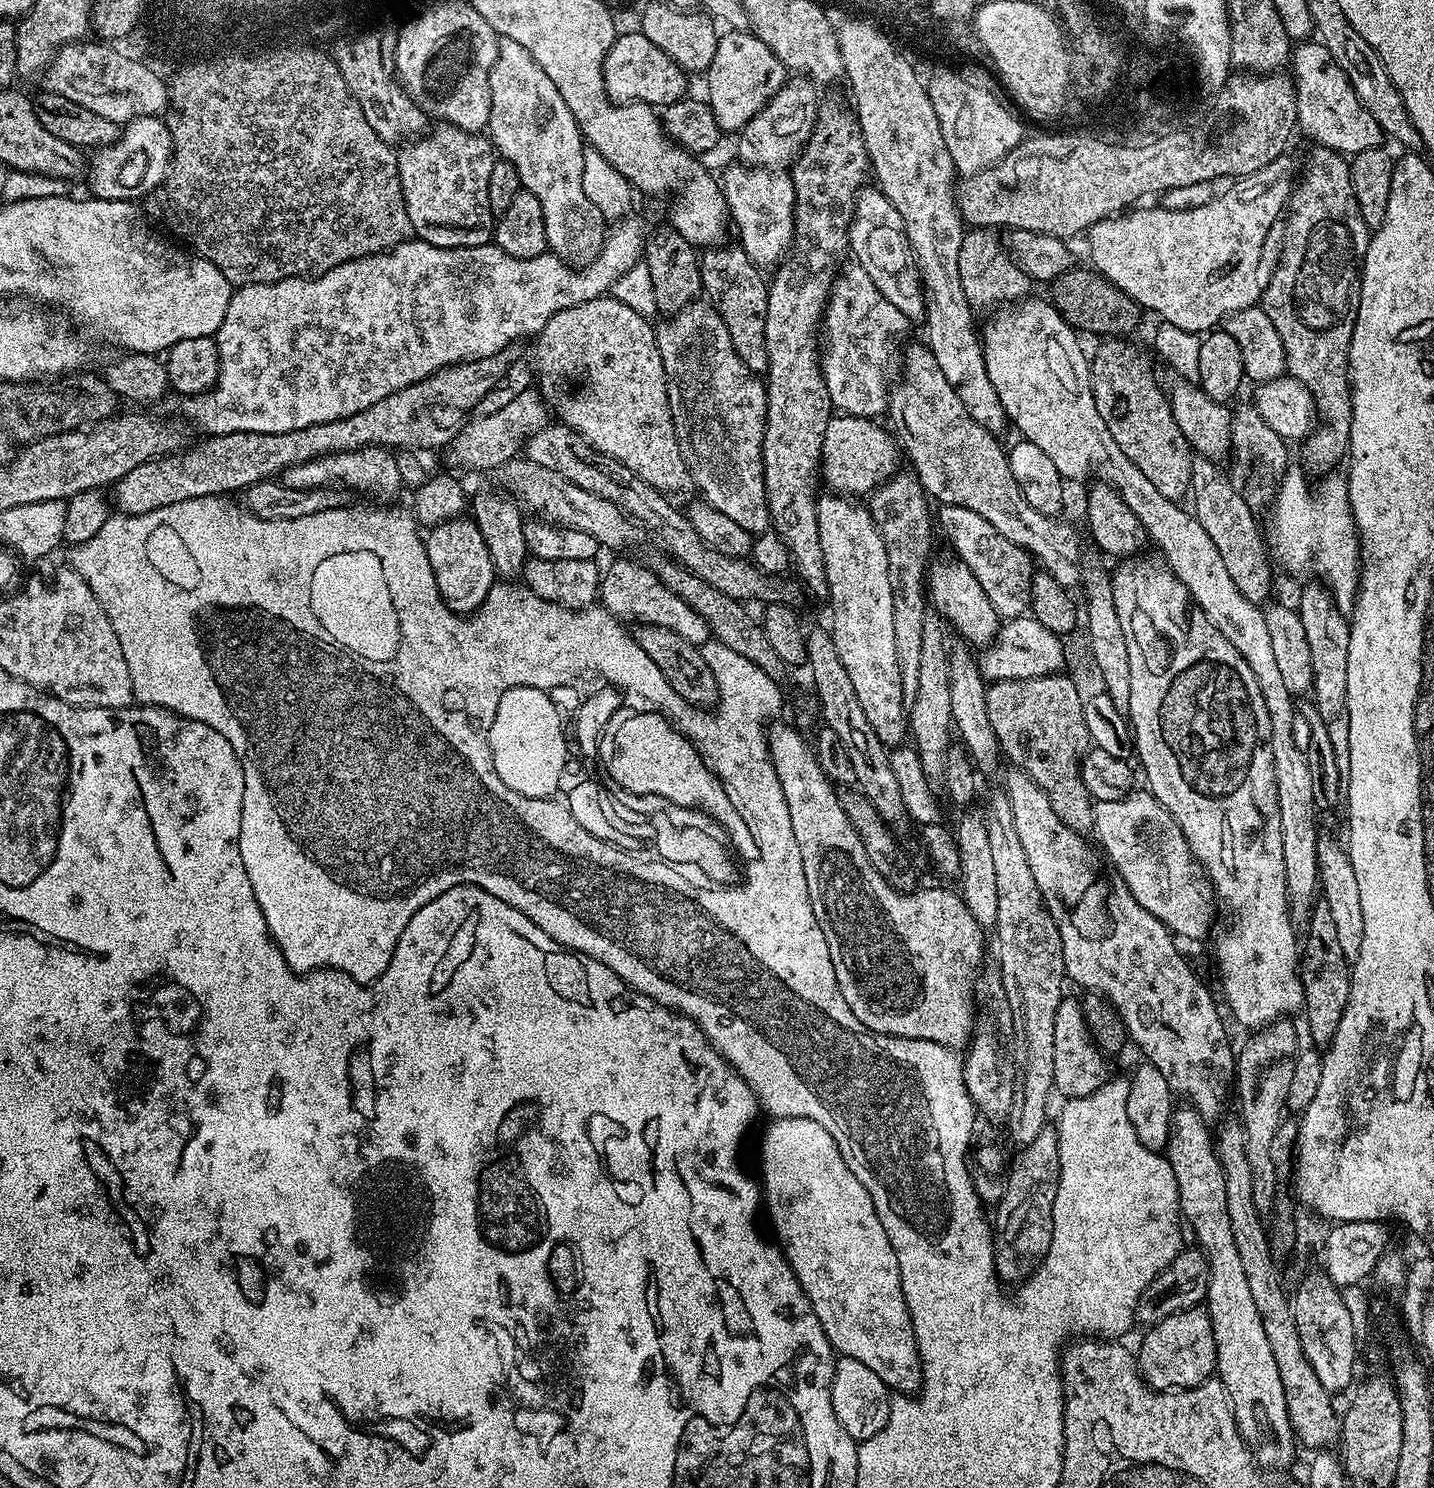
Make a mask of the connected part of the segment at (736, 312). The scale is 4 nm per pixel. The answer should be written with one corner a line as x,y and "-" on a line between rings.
735,243
727,244
708,246
699,253
702,292
712,307
718,310
718,314
724,317
726,330
730,330
730,342
734,342
736,356
742,358
744,365
752,372
764,374
768,371
766,314
769,281
765,273
744,253
743,248

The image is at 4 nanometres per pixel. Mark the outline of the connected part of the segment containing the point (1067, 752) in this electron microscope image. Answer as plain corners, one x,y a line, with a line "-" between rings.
1065,674
1035,676
1032,680
998,680
987,685
985,694
986,714
990,726
997,736
999,751
1003,759
1008,759
1012,766
1025,772
1037,784
1050,800
1050,807
1074,832
1087,833
1092,828
1092,795
1080,777
1080,762
1090,747
1090,739
1084,717
1085,697
1080,696
1076,684

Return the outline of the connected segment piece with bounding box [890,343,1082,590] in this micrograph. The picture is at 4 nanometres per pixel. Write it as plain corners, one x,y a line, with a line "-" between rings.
923,343
912,344
903,349
902,364
904,360
904,377
900,385
895,385
890,396
890,413
896,419
896,428
902,452
908,455
911,471
916,473
925,493
933,501
940,500
941,505
953,504
966,506
966,510
974,510
974,514
982,514
1002,538
1014,542
1020,548
1027,550
1028,555
1043,571
1052,575
1054,582
1062,587
1072,590
1082,580
1082,555
1080,556
1080,536
1068,524
1063,524
1063,519
1038,514
1030,502
1022,494
1018,482
1014,482
1014,474
1010,474
1010,462
1006,455
1005,445
1000,445
995,435
987,432
970,414
966,414
966,406
954,394
954,386
946,382
938,362
934,362
934,354

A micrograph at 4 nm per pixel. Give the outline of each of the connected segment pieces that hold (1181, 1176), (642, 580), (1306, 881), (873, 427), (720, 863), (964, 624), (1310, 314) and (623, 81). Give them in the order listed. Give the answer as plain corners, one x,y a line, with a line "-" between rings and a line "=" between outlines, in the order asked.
1183,1107
1173,1111
1166,1155
1178,1182
1178,1207
1183,1223
1192,1227
1195,1243
1204,1253
1210,1270
1206,1307
1214,1326
1215,1375
1226,1386
1240,1437
1252,1452
1252,1459
1264,1470
1288,1468
1296,1456
1298,1441
1282,1390
1282,1374
1278,1374
1278,1362
1274,1362
1264,1320
1258,1314
1258,1306
1254,1306
1242,1258
1238,1246
1234,1246
1230,1210
1226,1210
1226,1178
1216,1157
1214,1136
1195,1108
=
616,560
602,572
598,600
611,616
621,622
636,620
640,624
657,624
682,634
691,644
703,646
708,643
710,633
702,614
698,614
674,590
667,588
651,567
635,564
632,560
=
1025,298
1011,306
1004,306
995,313
996,316
985,328
982,328
982,347
984,350
984,365
986,374
990,374
990,382
994,382
994,390
1004,407
1004,415
1014,427
1020,431
1019,435
1025,440
1034,442
1034,446
1045,452
1058,466
1058,474
1063,476
1065,481
1084,480
1088,475
1096,476
1097,481
1109,484
1117,494
1126,502
1130,510
1134,510
1134,518
1144,527
1145,537
1157,548
1168,569
1175,574
1186,586
1191,603
1206,614
1206,618
1242,654
1246,660
1246,666
1254,672
1254,678
1258,682
1258,690
1262,692
1262,702
1266,704
1266,714
1270,720
1269,744
1272,746
1272,757
1274,758
1274,778
1276,779
1276,793
1278,794
1278,814
1282,818
1282,862
1284,863
1284,877
1288,887
1288,898
1290,908
1301,918
1307,917
1310,912
1310,905
1313,903
1314,893
1318,888
1318,875
1316,867
1316,842
1318,832
1316,832
1315,816
1318,809
1314,802
1314,790
1310,786
1310,770
1304,757
1301,745
1296,745
1296,736
1292,733
1292,723
1296,720
1296,712
1292,709
1293,693
1286,690
1286,682
1282,682
1282,674
1278,670
1274,650
1270,647
1270,633
1266,631
1266,620
1264,613
1255,604
1251,604
1234,586
1234,581
1230,579
1230,574
1226,570
1226,565
1222,562
1222,557
1210,542
1206,535
1206,530
1196,521
1195,515
1187,507
1179,508
1181,505
1175,500
1166,498
1126,454
1114,442
1110,430
1106,430
1106,422
1102,422
1102,414
1098,414
1098,406
1094,402
1092,393
1092,369
1089,357
1084,356
1084,348
1080,345
1077,329
1068,324
1060,312
1047,299
1032,300
=
834,414
827,423
820,451
820,474
833,493
854,496
862,490
871,491
880,480
878,468
884,476
897,471
896,462
900,459
897,441
876,423
869,417
850,414
=
667,795
638,796
635,797
634,803
642,811
648,812
652,818
654,842
659,859
673,866
692,864
710,879
707,881
718,886
730,886
739,879
740,873
738,874
737,861
731,856
731,853
728,854
727,850
706,831
690,824
684,824
681,811
677,809
675,804
669,802
=
949,558
945,564
934,560
926,568
926,596
931,607
939,612
951,627
952,624
956,627
961,641
972,646
991,644
996,631
1000,629
1002,618
994,610
994,606
990,606
990,598
986,598
986,590
982,590
978,578
974,578
968,567
955,559
=
1316,146
1313,147
1313,149
1313,152
1305,158
1304,164
1302,160
1302,167
1298,172
1298,179
1295,181
1286,203
1286,219
1283,221
1283,224
1285,223
1284,241
1280,244
1280,261
1277,262
1276,269
1272,272
1272,277
1270,277
1269,280
1267,277
1266,283
1263,285
1262,307
1264,313
1270,318
1270,322
1274,322
1274,330
1278,330
1278,338
1282,338
1284,367
1287,375
1292,376
1298,382
1302,382
1302,386
1311,394
1312,400
1316,404
1316,414
1319,420
1299,445
1299,448
1301,447
1301,461
1299,460
1299,463
1303,465
1309,473
1328,474
1335,469
1332,467
1334,467
1339,460
1341,463
1341,461
1345,459
1348,450
1350,418
1352,417
1352,388
1348,385
1348,347
1350,346
1350,338
1354,334
1356,315
1360,309
1360,269
1364,267
1364,255
1368,249
1370,229
1366,226
1366,222
1362,222
1362,214
1358,210
1358,198
1354,198
1354,186
1352,185
1350,170
1348,169
1349,161
1345,159
1341,153
1332,152
1329,148
=
633,30
617,35
616,41
604,55
604,91
608,99
618,104
651,104
663,106
685,99
689,77
683,68
668,57
643,32

